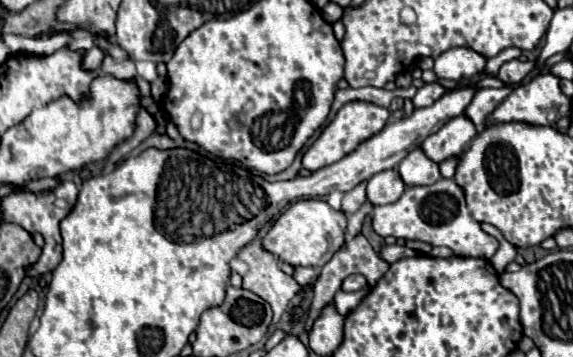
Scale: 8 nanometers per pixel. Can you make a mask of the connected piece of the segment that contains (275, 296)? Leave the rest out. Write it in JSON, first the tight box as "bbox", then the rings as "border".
{"bbox":[238,238,300,324],"border":[[[258,238],[252,240],[252,244],[244,246],[238,252],[238,258],[248,264],[248,272],[244,274],[242,286],[252,290],[272,306],[276,324],[280,316],[288,310],[292,298],[300,290],[300,284],[278,268],[278,258],[266,252],[260,246]]]}

